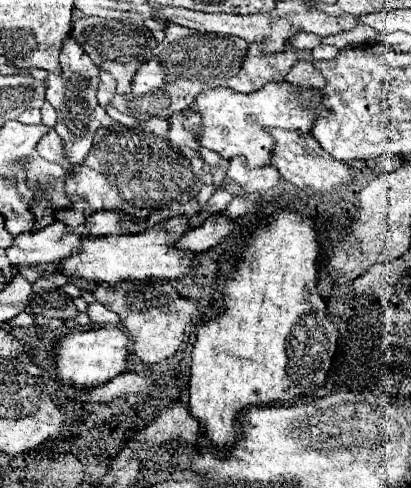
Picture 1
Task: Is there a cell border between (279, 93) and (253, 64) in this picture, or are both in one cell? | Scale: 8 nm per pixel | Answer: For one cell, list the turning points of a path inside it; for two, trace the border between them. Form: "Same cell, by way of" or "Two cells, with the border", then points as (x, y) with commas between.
Two cells, with the border (227, 86), (233, 91), (249, 94), (250, 92), (261, 90), (266, 84), (283, 81)

